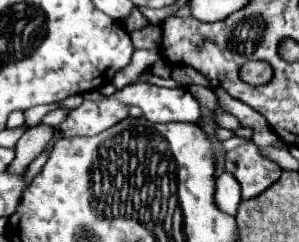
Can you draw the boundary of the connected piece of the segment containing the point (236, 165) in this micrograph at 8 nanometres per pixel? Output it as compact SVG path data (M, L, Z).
M239 146L227 152L225 170L235 174L241 184L243 198L253 198L276 182L282 173L280 166L263 157L256 146Z

